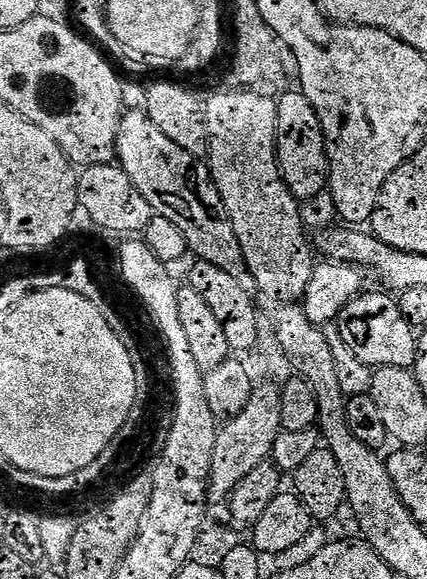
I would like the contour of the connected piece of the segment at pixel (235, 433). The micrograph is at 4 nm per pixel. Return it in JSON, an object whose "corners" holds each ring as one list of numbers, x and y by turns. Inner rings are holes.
{"corners":[[263,382,252,391,251,401,241,410,241,414,230,417,227,425,218,429,213,454,211,455,211,474,209,477,209,500,213,505,230,497,231,491,245,478,245,474,257,466,268,463,273,442,279,437,279,412,281,416,281,392,274,383]]}

